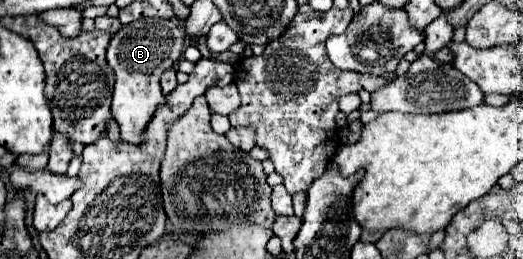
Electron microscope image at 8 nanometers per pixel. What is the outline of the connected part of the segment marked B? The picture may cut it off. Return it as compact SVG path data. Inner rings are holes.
M142 18L138 22L130 22L122 26L122 30L110 40L108 64L116 74L112 118L118 122L124 142L142 144L146 124L152 120L156 108L166 104L166 96L160 88L160 76L180 60L184 44L186 34L178 22L164 18Z

